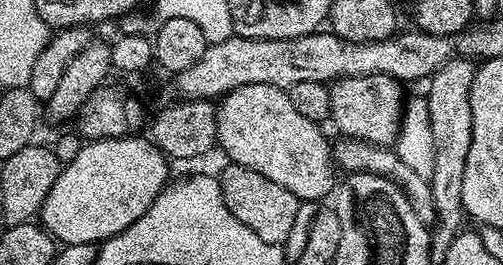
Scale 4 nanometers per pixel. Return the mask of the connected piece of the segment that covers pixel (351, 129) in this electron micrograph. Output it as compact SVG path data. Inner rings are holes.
M384 74L336 79L330 85L330 121L344 138L366 142L369 146L394 147L405 109L403 90L402 83Z

